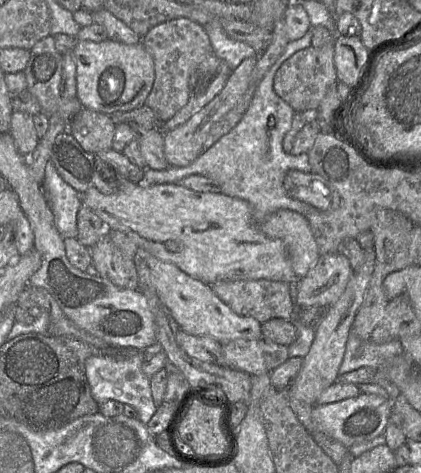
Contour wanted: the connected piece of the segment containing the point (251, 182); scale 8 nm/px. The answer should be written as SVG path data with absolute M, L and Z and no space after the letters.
M310 28L302 38L289 41L284 52L264 75L247 111L232 130L187 166L170 166L165 170L145 168L144 183L177 183L190 175L206 176L218 183L221 193L247 201L256 223L260 224L268 215L282 209L298 212L306 218L310 208L314 207L289 195L284 187L284 178L290 170L311 172L309 154L293 155L284 150L283 139L296 112L276 94L273 83L279 67L297 51L310 47L311 38Z

